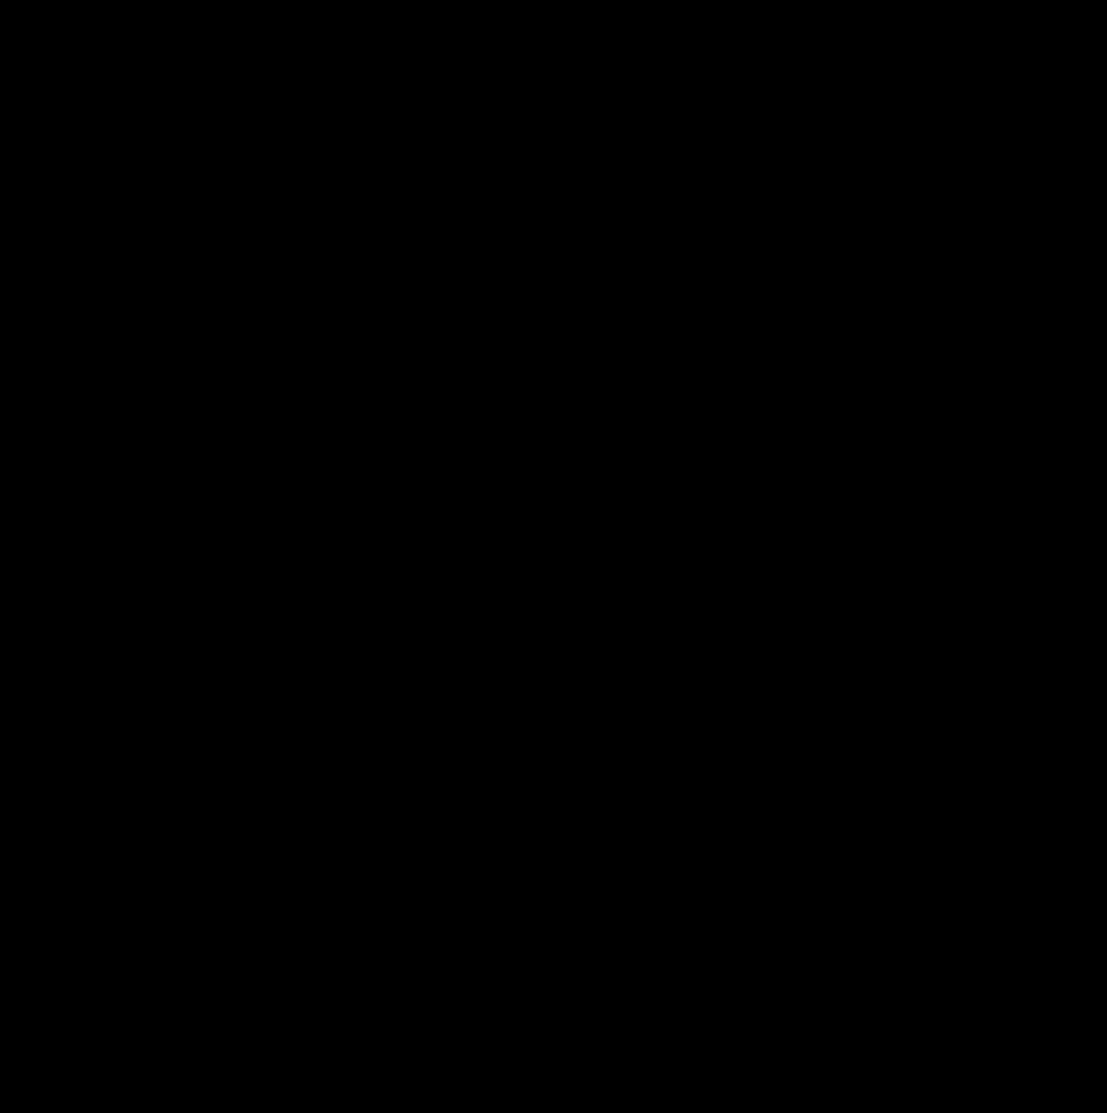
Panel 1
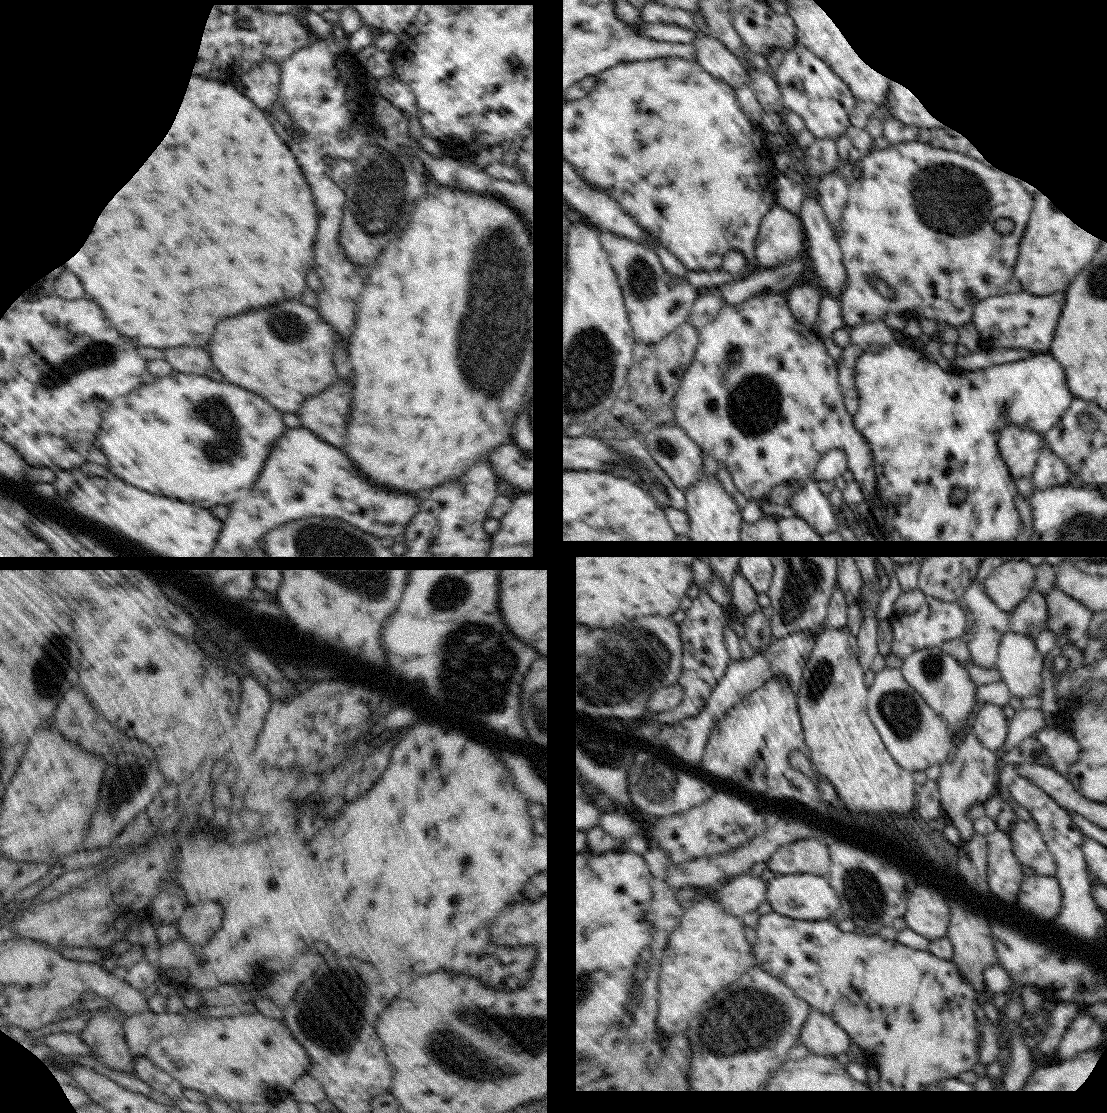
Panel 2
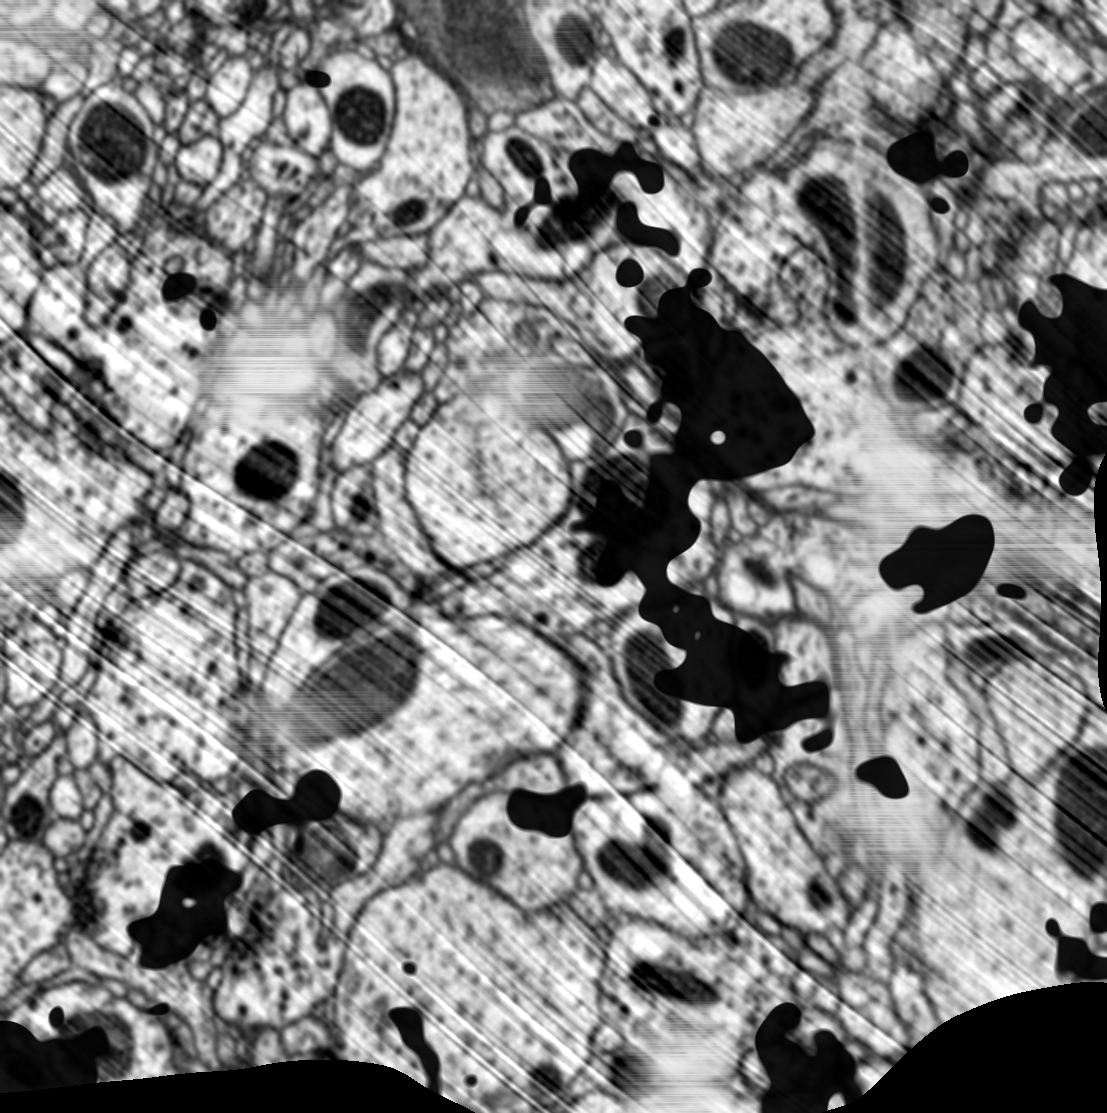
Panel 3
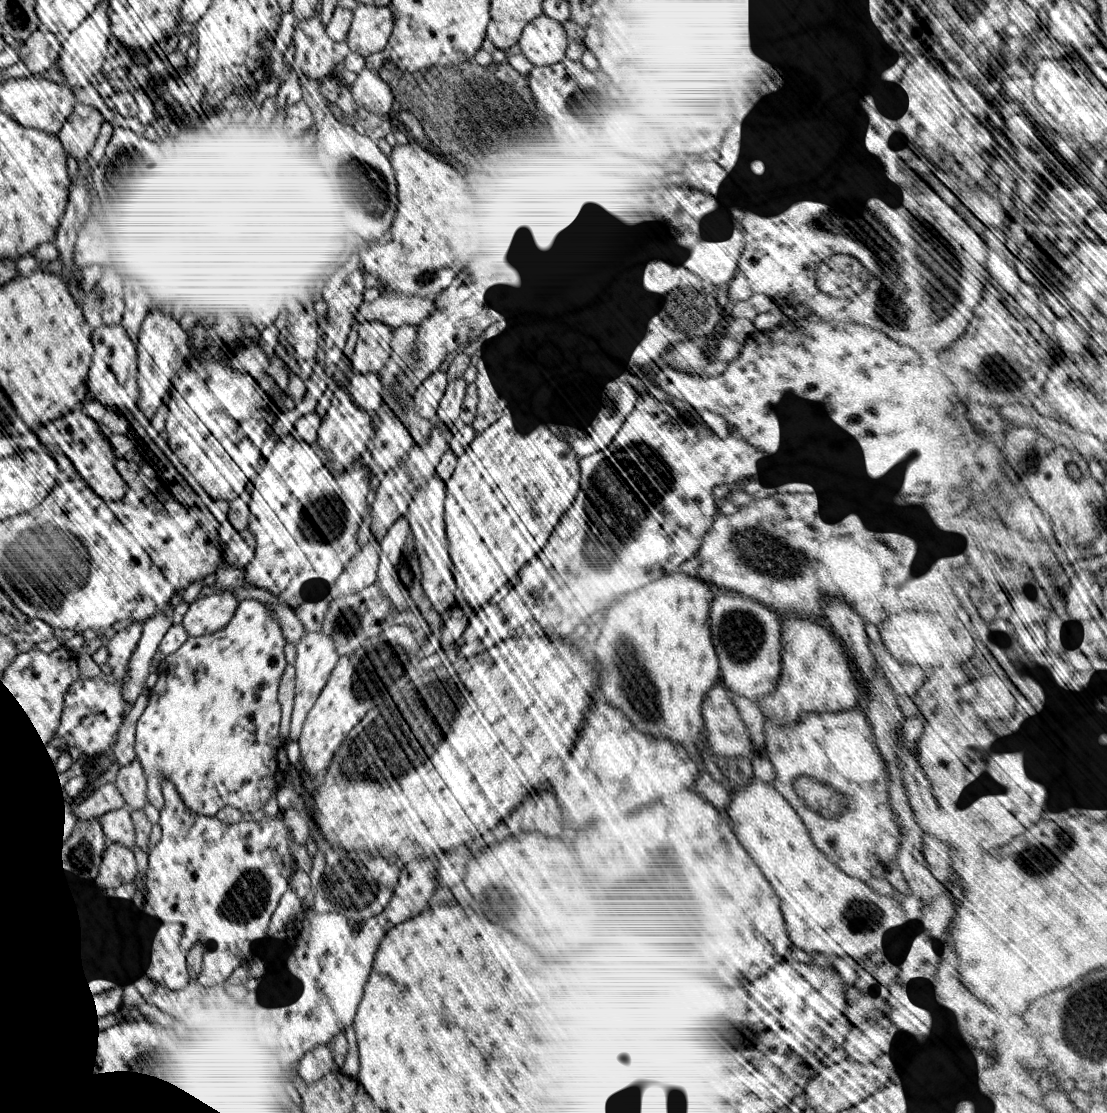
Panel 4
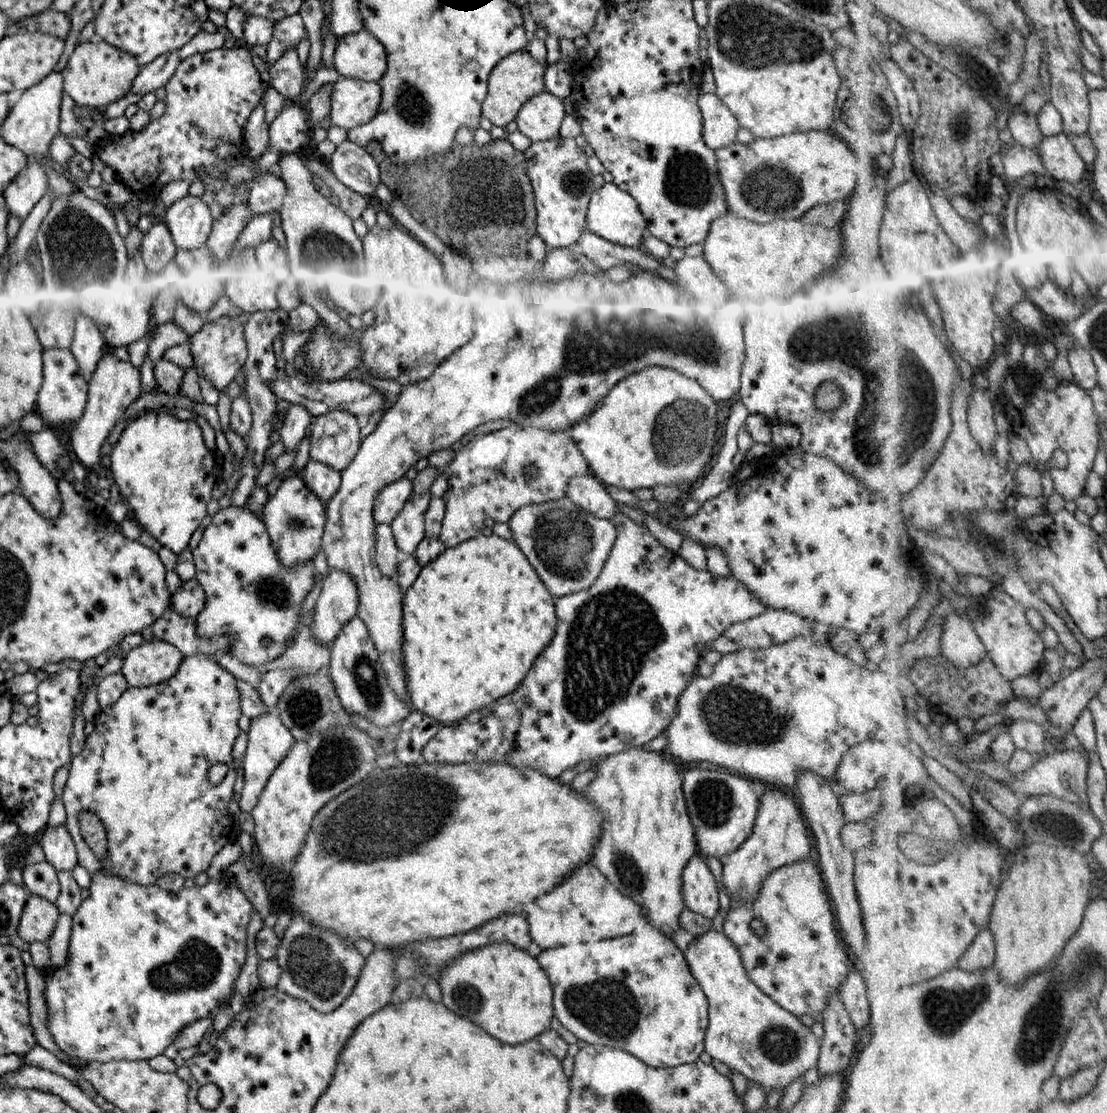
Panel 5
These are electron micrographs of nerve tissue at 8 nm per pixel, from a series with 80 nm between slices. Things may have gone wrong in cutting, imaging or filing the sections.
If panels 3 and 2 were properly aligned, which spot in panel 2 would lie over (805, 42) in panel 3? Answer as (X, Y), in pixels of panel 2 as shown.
(704, 1067)

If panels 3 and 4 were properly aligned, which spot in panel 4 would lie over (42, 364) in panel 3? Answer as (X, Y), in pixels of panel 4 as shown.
(105, 432)

